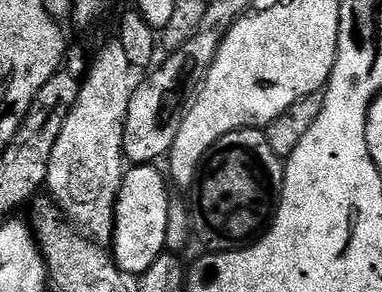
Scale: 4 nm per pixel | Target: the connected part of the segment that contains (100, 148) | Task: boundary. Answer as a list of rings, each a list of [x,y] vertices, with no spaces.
[[[118,40],[105,43],[93,54],[79,87],[77,102],[67,114],[61,136],[57,136],[57,144],[53,144],[53,156],[49,156],[46,189],[50,197],[64,215],[96,244],[110,243],[115,227],[115,201],[125,173],[123,125],[129,112],[129,100],[137,85],[136,79],[131,79],[131,74],[133,67],[129,64],[129,56],[125,56],[125,48],[121,48]]]

